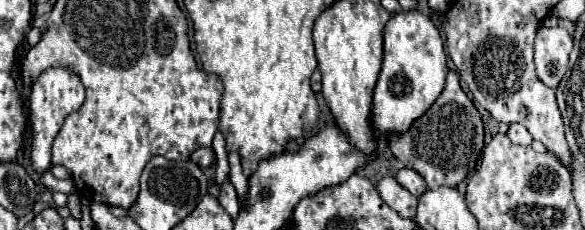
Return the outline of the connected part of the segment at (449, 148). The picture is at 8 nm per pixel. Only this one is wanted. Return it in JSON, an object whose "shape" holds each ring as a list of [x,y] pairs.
{"shape":[[[449,70],[447,84],[441,96],[433,102],[433,106],[421,118],[417,118],[407,132],[389,136],[389,150],[393,152],[393,156],[407,168],[419,172],[429,188],[439,186],[457,188],[457,184],[465,180],[469,172],[475,170],[481,156],[481,148],[483,148],[483,122],[477,108],[463,92],[455,70]]]}

